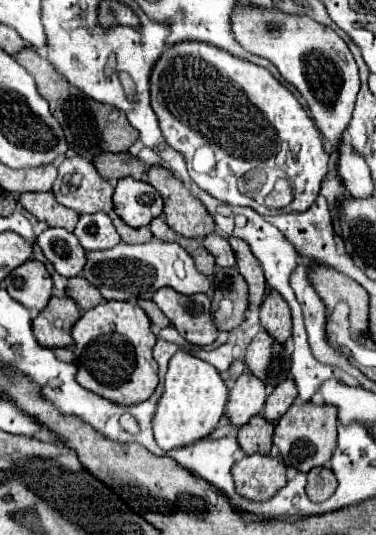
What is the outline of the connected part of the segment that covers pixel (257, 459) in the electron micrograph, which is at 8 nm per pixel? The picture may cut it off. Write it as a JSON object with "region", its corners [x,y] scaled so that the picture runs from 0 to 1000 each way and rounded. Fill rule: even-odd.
{"region":[[[654,850],[617,873],[622,910],[660,936],[713,936],[761,907],[761,869],[718,850]]]}

